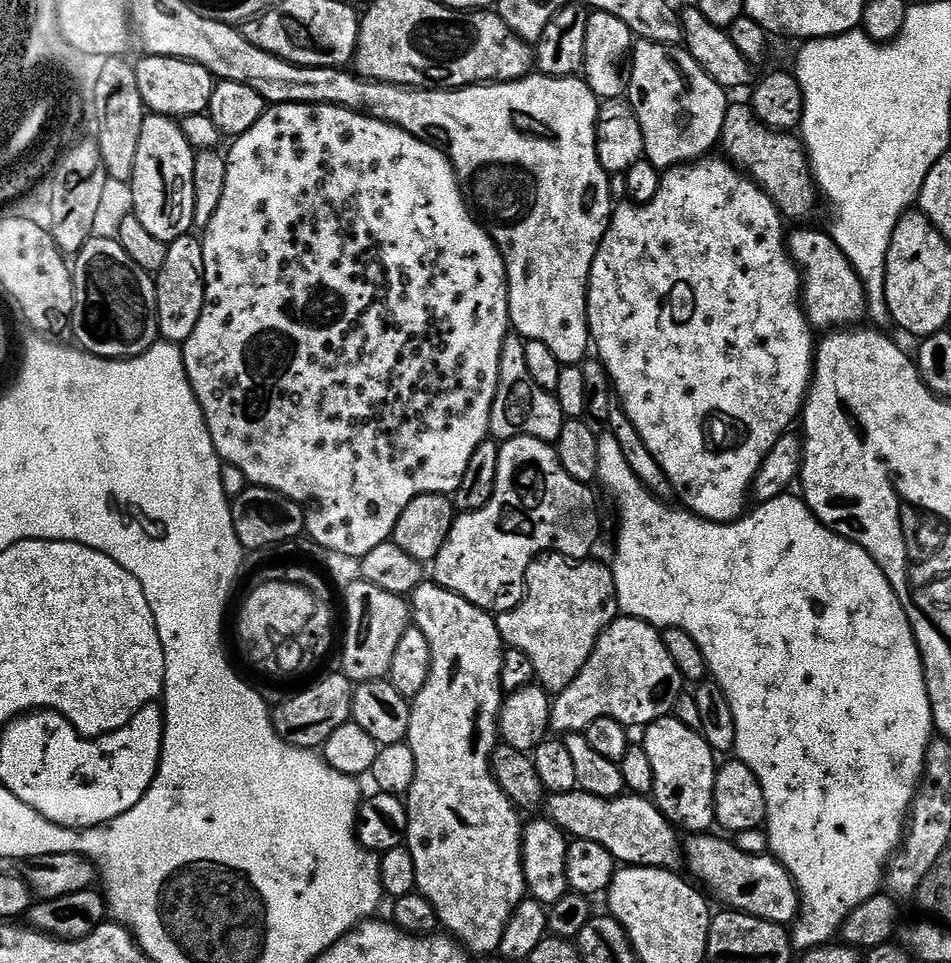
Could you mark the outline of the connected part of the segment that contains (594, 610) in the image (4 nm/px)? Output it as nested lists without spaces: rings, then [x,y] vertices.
[[[545,552],[543,556],[537,556],[524,577],[524,597],[520,599],[520,604],[496,616],[496,625],[505,645],[524,652],[530,658],[535,679],[552,694],[561,692],[574,682],[582,666],[586,666],[598,638],[620,612],[611,567],[607,563],[592,563],[569,560],[559,552]]]

